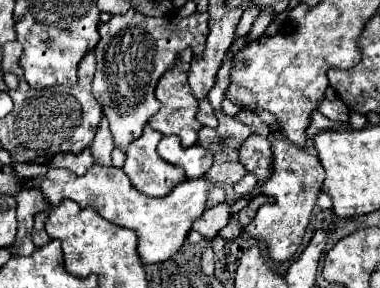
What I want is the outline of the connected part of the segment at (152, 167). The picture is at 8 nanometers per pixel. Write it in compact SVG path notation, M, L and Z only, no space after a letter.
M145 126L143 136L137 138L127 150L127 162L123 172L131 178L133 186L151 198L167 196L177 184L185 182L185 172L173 164L167 164L155 152L155 140L163 136Z

